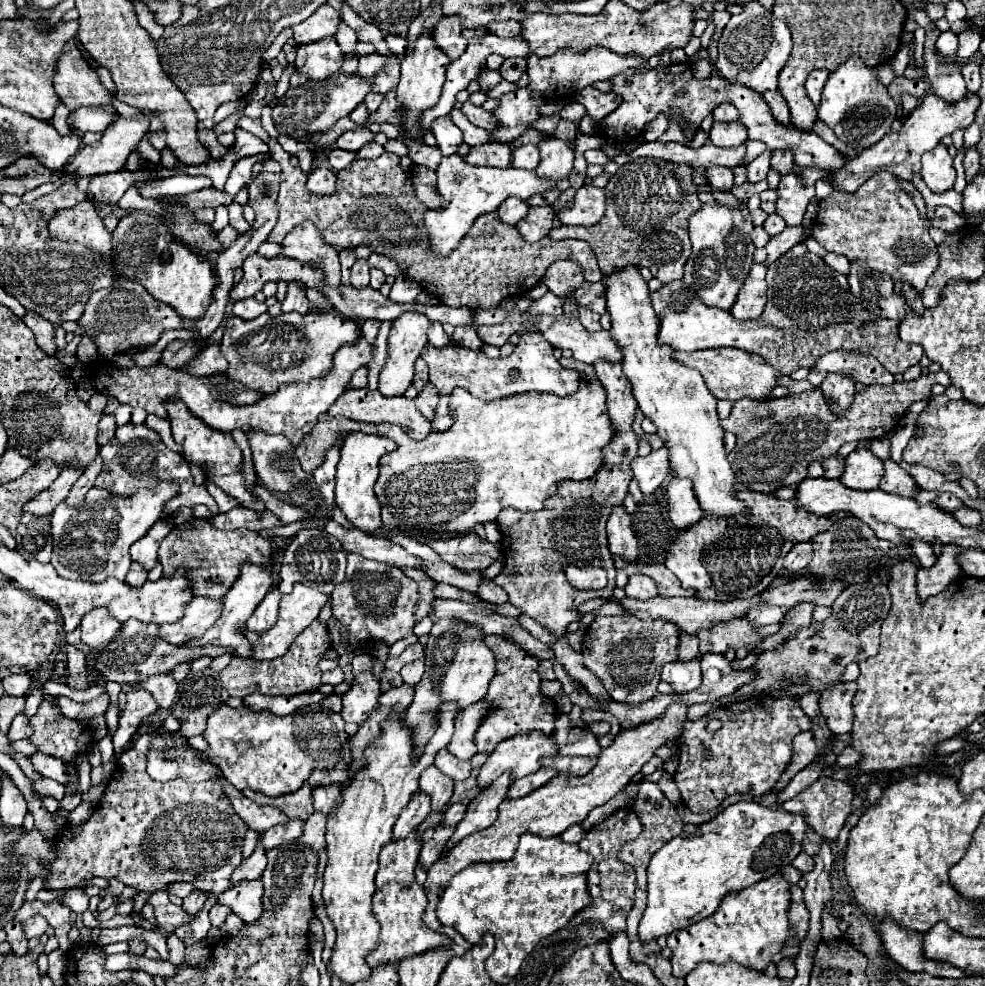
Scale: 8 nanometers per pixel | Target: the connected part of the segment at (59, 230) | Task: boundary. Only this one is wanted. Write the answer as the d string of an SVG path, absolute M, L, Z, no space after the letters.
M81 202L79 206L71 208L71 210L59 210L57 214L53 214L53 218L49 220L49 230L55 238L61 240L71 240L71 242L79 242L89 246L93 252L99 254L109 254L111 252L111 234L105 230L103 220L99 216L99 212L95 210L95 206L91 202Z

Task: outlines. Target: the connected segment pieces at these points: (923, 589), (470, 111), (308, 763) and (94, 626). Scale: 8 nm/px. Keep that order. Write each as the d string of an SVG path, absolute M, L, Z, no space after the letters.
M943 546L943 554L937 558L935 566L917 572L917 594L921 602L943 592L961 574L961 568L955 562L957 550L959 546Z
M465 102L465 104L461 106L461 112L467 116L467 120L469 120L471 124L475 124L475 126L479 126L479 128L485 128L485 130L495 128L495 118L491 116L491 112L483 110L481 106L475 106L475 104L471 104L471 102Z
M219 706L209 714L203 738L209 742L203 756L209 758L237 790L251 788L275 798L299 790L313 770L331 770L337 764L347 732L343 718L323 708L301 708L287 716L275 716L271 712Z
M93 608L81 620L81 640L91 648L99 650L113 640L113 634L119 634L121 622L115 620L107 608Z

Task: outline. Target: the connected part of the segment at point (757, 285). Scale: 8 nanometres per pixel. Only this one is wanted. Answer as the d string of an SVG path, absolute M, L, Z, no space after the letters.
M753 264L751 272L745 280L745 284L741 286L737 300L731 308L731 314L737 320L757 320L767 304L767 284L765 284L765 272L767 266L763 264Z

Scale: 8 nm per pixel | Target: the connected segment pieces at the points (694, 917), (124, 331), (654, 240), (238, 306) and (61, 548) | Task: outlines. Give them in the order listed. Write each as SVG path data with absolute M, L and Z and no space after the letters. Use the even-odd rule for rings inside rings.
M737 802L733 806L727 806L715 822L699 826L697 832L693 832L689 838L677 836L671 842L667 842L661 850L657 850L653 854L653 858L647 866L647 880L649 880L647 894L649 896L647 896L645 914L639 922L641 942L647 944L651 940L657 940L659 936L669 936L671 932L683 930L689 924L709 918L715 914L715 910L719 908L721 900L727 894L741 892L743 888L781 872L781 868L789 866L793 862L793 858L801 852L801 840L803 840L807 828L809 826L801 814L789 814L785 810L765 808L757 802ZM747 818L753 818L751 828L743 826Z
M117 278L111 288L93 292L77 324L95 342L97 352L103 358L113 358L115 354L123 354L137 346L151 346L159 340L161 332L171 328L183 328L183 320L173 308L161 304L139 282L127 278Z
M635 158L627 164L623 164L615 176L611 176L605 194L607 194L607 210L605 216L591 228L571 228L561 226L551 230L553 240L563 238L583 238L593 254L597 256L599 268L603 274L613 272L615 266L639 266L649 268L651 274L661 280L663 284L669 284L671 280L683 278L683 266L689 258L689 246L687 246L687 220L691 214L695 214L701 208L697 186L691 182L693 168L689 164L675 164L661 158Z
M247 298L247 300L237 300L231 308L231 312L243 320L253 320L261 314L267 312L267 306L263 302L257 302L255 298Z
M159 482L157 488L137 490L129 496L111 494L101 488L91 488L81 502L81 506L71 508L67 504L59 504L51 514L53 524L53 554L51 564L59 574L75 576L75 580L107 580L121 578L131 564L129 548L133 542L145 536L145 532L161 520L165 512L165 504L177 496L177 482Z

